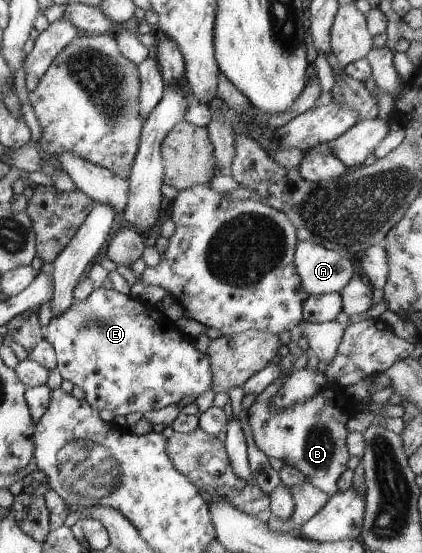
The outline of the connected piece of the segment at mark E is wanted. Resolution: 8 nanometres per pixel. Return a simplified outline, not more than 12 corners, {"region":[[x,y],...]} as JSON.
{"region":[[101,286],[43,327],[61,377],[117,421],[211,387],[156,306]]}

